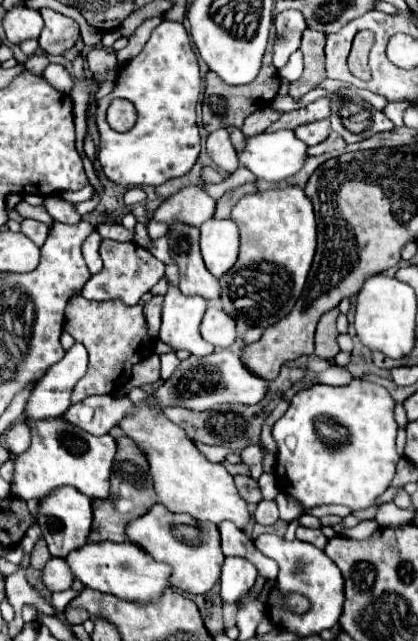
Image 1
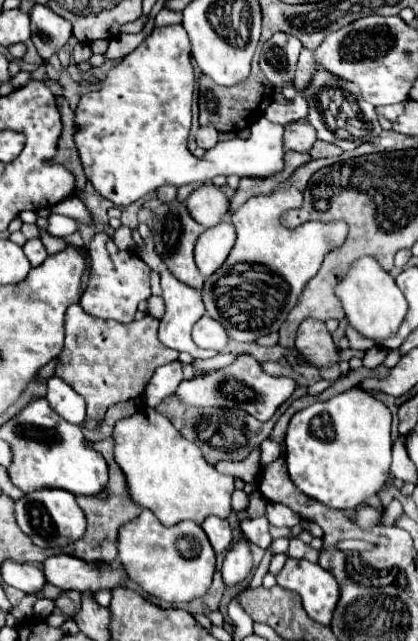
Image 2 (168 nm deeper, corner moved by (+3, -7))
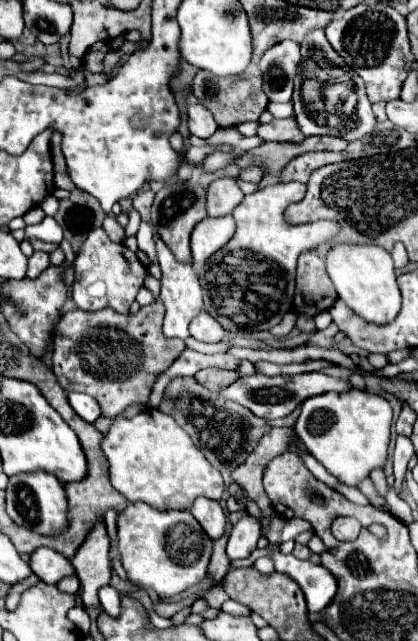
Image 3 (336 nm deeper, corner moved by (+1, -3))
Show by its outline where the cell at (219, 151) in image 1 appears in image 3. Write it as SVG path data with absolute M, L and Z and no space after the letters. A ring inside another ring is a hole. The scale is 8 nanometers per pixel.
M196 97L188 99L188 127L190 127L190 133L196 137L210 137L218 129L212 113L208 113L196 101Z

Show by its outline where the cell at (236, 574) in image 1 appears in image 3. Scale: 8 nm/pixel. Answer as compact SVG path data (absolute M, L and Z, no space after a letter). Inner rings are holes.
M252 515L242 517L234 527L228 537L228 547L226 555L230 561L236 559L246 559L250 553L256 549L256 541L260 537L260 523Z

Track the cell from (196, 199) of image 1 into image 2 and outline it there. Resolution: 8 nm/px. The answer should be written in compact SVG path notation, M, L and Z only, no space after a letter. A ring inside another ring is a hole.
M208 183L200 189L196 189L188 199L186 207L190 215L204 227L218 225L226 213L230 211L230 199L216 187L214 183Z

